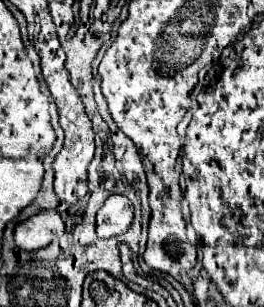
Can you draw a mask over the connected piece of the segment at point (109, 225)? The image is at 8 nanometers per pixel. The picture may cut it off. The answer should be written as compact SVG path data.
M111 195L97 211L97 235L101 239L117 237L133 223L133 205L125 195Z

